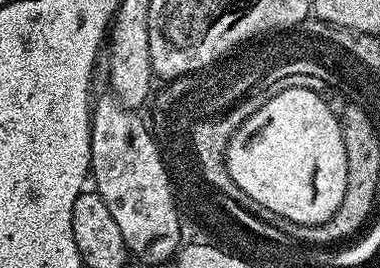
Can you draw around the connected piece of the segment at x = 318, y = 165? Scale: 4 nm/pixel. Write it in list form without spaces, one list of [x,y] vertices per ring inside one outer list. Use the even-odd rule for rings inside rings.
[[[293,88],[271,97],[253,116],[243,120],[240,129],[229,139],[225,169],[233,186],[253,197],[259,205],[287,217],[287,221],[303,225],[319,225],[327,221],[339,209],[347,190],[348,155],[340,121],[326,96],[311,88]]]

